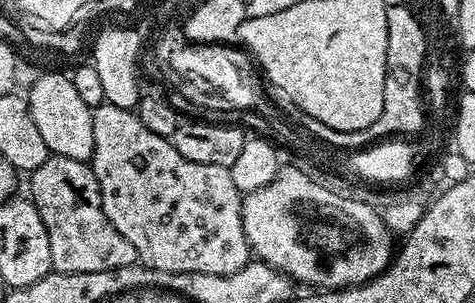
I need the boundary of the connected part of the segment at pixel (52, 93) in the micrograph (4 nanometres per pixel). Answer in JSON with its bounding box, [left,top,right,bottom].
[28,74,93,161]

